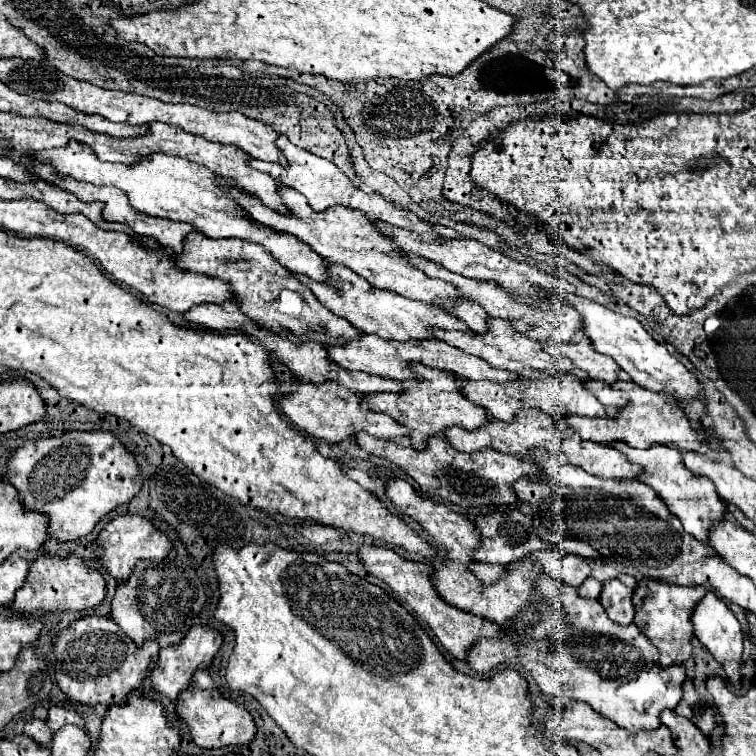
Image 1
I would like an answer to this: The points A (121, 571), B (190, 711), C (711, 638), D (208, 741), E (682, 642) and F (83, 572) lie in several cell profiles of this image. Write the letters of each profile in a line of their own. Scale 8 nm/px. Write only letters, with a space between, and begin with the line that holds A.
A
B D
C
E
F

